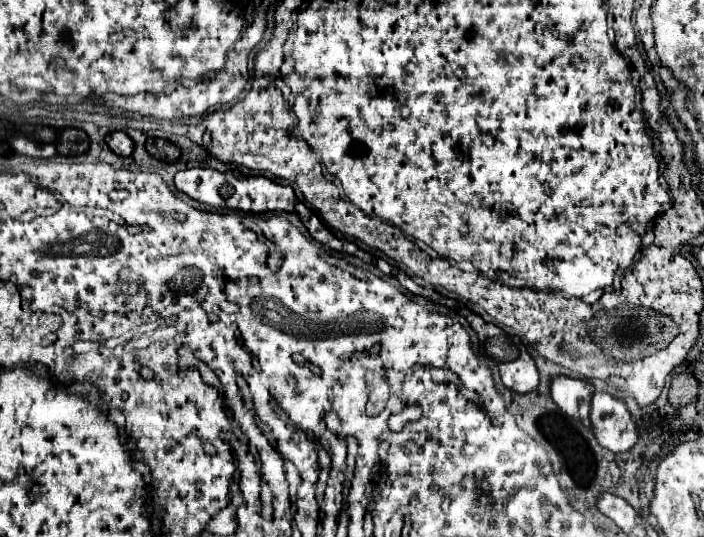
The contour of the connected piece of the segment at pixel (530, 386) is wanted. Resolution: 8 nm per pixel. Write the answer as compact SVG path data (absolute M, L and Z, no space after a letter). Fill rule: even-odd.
M518 344L520 356L512 362L498 362L502 384L514 392L526 394L538 386L538 370L522 344Z

